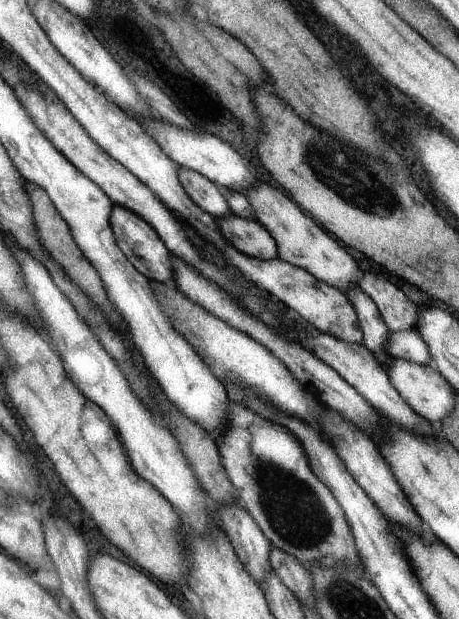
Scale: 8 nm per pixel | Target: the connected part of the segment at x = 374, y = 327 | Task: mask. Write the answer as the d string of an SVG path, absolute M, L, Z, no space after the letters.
M359 286L346 290L345 295L352 302L357 313L363 331L363 344L384 365L386 360L392 358L383 351L390 335L389 327L382 319L374 301Z

